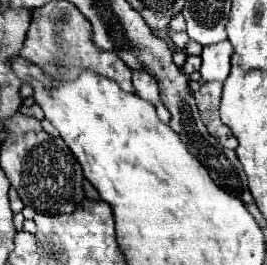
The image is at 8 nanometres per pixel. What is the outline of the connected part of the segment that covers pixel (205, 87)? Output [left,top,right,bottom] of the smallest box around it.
[194,83,238,149]

